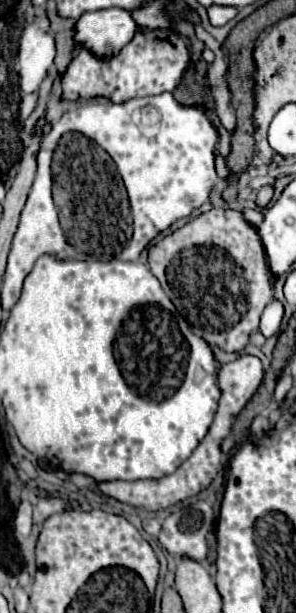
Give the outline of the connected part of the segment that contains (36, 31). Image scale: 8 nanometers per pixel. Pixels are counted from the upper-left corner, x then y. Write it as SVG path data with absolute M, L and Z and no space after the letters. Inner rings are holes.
M36 16L22 32L18 42L18 68L20 68L20 90L36 92L40 82L46 78L54 64L54 38L46 16Z

